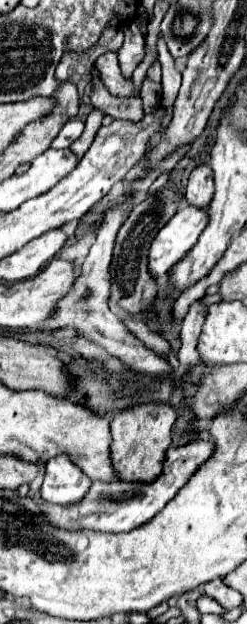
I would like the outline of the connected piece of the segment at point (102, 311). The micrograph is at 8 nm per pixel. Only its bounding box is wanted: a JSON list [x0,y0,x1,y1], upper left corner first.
[38,197,172,375]

